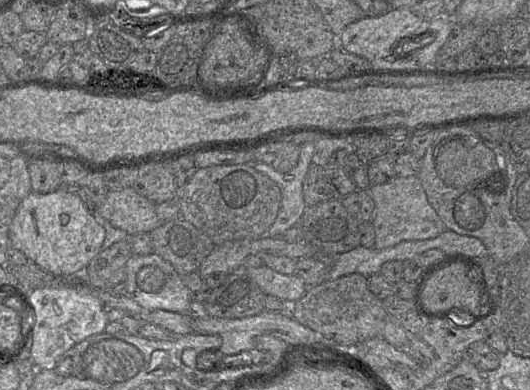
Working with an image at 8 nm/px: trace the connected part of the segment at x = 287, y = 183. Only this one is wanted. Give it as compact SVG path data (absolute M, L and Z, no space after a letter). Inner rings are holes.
M307 142L300 146L298 164L288 173L276 171L265 163L254 163L254 168L276 182L282 190L282 202L274 223L264 236L282 237L283 234L298 224L307 209L303 196L303 181L309 166L315 161L315 144Z

